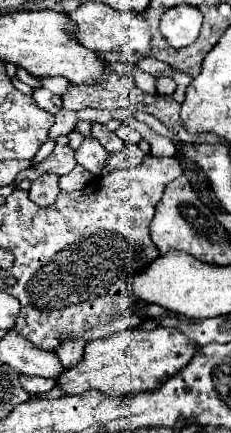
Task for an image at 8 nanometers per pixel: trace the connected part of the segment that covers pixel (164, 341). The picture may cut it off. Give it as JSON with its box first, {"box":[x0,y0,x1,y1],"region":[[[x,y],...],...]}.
{"box":[56,326,196,396],"region":[[[156,326],[154,330],[122,330],[112,336],[100,338],[86,342],[84,346],[84,356],[78,366],[68,368],[60,374],[60,380],[56,380],[58,388],[66,396],[76,396],[86,390],[98,390],[104,392],[106,396],[124,396],[124,394],[136,394],[136,392],[146,392],[146,390],[156,390],[160,388],[168,378],[178,374],[196,354],[196,344],[188,340],[178,328],[162,328]]]}

